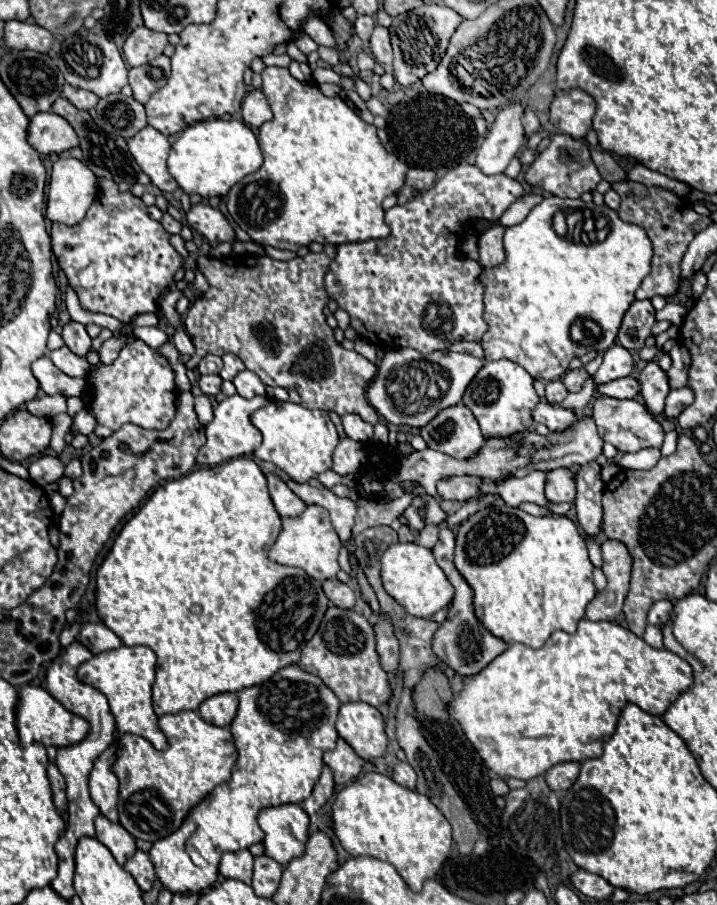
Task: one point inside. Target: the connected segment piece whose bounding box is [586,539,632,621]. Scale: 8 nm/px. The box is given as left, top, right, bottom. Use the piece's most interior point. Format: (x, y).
(617, 562)

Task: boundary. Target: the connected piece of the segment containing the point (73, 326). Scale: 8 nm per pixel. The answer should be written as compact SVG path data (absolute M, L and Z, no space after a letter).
M70 321L68 325L64 325L62 339L64 339L66 347L72 353L76 353L78 357L86 357L88 355L88 351L90 351L90 337L88 337L84 325Z

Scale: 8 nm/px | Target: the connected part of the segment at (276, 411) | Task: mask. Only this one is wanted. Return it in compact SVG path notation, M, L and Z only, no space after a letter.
M270 401L266 407L254 411L250 419L264 437L254 455L262 461L278 465L290 479L306 483L310 479L316 479L320 473L332 469L332 453L340 443L340 437L326 411L312 411L290 401Z

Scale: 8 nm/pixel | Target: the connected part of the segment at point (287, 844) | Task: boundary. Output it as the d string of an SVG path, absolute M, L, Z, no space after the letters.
M288 803L262 809L258 815L258 825L266 833L266 855L282 867L304 855L308 843L308 813L300 805Z

